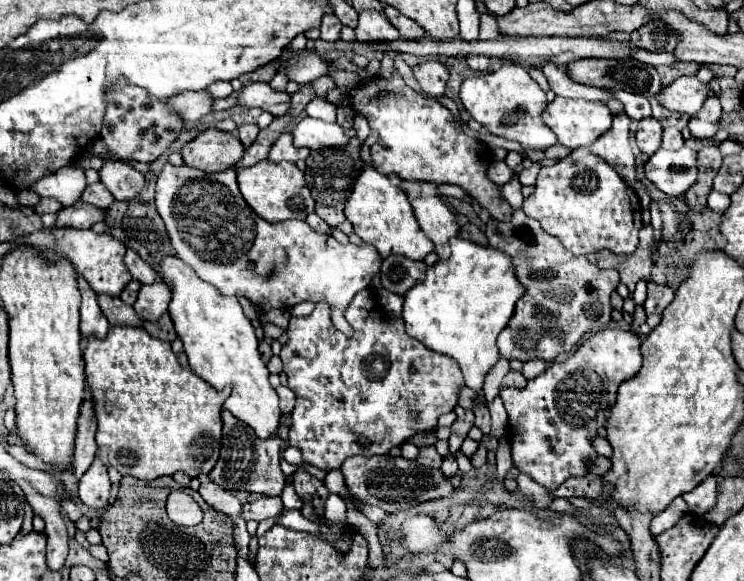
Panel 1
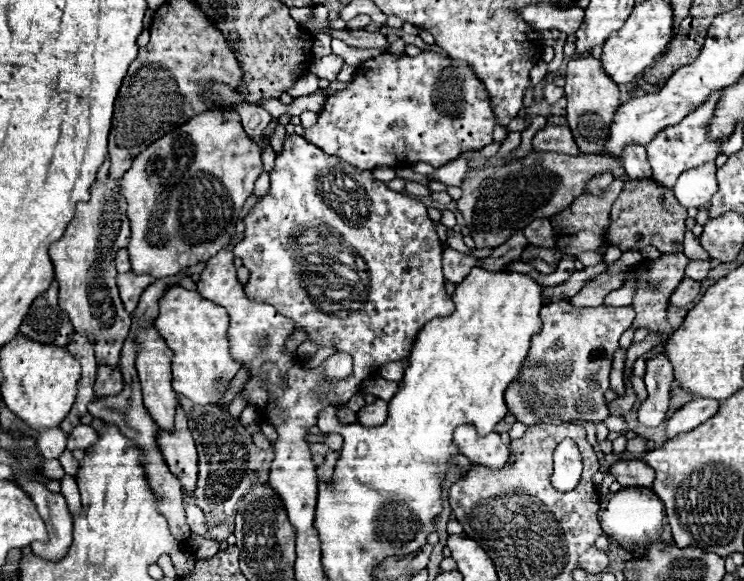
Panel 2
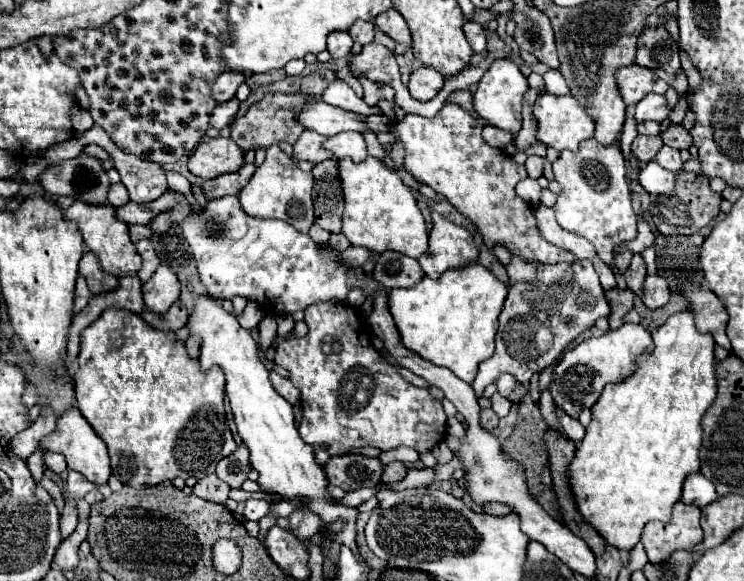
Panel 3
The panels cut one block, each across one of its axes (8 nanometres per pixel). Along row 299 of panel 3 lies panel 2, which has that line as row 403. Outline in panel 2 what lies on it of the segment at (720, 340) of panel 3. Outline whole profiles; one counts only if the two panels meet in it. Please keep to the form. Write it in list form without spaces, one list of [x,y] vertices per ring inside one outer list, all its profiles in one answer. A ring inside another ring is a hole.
[[[696,398],[688,404],[684,404],[682,408],[678,408],[670,420],[666,422],[666,436],[668,440],[686,434],[690,430],[694,430],[696,426],[704,424],[708,418],[712,418],[718,410],[720,402],[718,400],[710,400],[710,398]]]

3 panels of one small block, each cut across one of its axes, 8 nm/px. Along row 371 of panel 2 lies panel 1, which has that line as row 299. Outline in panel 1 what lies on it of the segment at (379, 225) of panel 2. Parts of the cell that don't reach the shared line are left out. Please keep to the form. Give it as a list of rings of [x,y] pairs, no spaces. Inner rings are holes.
[[[360,290],[360,294],[356,294],[356,298],[350,302],[350,306],[348,306],[348,310],[344,312],[344,316],[346,316],[348,324],[350,324],[352,330],[354,330],[352,336],[346,336],[344,332],[340,332],[340,330],[334,328],[334,324],[332,324],[332,320],[330,320],[330,306],[324,304],[324,302],[316,304],[316,308],[314,308],[314,312],[312,312],[310,316],[304,316],[304,318],[296,318],[296,316],[292,316],[292,318],[290,318],[290,326],[288,326],[288,330],[286,330],[286,334],[288,334],[288,342],[282,346],[282,352],[280,352],[280,358],[282,358],[282,362],[284,362],[284,372],[288,374],[288,388],[296,394],[296,406],[294,406],[294,410],[292,410],[292,426],[290,426],[288,442],[290,442],[290,446],[296,446],[296,448],[302,450],[302,460],[304,460],[304,464],[316,466],[316,468],[320,468],[320,470],[340,468],[342,462],[344,462],[346,458],[350,458],[350,456],[358,456],[358,454],[362,454],[362,456],[388,454],[390,448],[404,444],[404,442],[406,442],[410,436],[414,436],[418,430],[436,430],[436,422],[438,422],[438,418],[440,418],[442,414],[454,410],[454,406],[458,404],[460,390],[466,386],[458,362],[456,362],[454,358],[446,356],[446,354],[440,354],[440,352],[428,350],[428,348],[426,348],[424,344],[420,344],[416,338],[410,338],[410,336],[406,334],[406,330],[404,330],[404,320],[402,320],[400,316],[398,316],[398,318],[388,316],[388,314],[382,310],[382,306],[378,304],[378,300],[376,300],[376,296],[372,294],[372,290]],[[414,362],[416,362],[416,372],[410,370],[410,368],[414,366]],[[414,408],[416,408],[416,412],[418,412],[418,420],[416,420],[416,422],[408,416],[408,412],[414,410]],[[360,436],[368,436],[372,444],[366,446],[366,448],[358,446],[356,442],[358,442]]]

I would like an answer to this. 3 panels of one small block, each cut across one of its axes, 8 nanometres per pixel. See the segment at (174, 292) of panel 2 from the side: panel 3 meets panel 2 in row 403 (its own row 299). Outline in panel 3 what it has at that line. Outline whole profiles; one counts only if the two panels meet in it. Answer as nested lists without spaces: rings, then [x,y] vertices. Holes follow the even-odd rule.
[[[202,294],[202,296],[196,296],[194,298],[194,306],[192,306],[192,312],[190,312],[190,318],[188,318],[188,330],[190,330],[190,336],[198,336],[200,338],[200,368],[202,370],[210,370],[212,366],[220,366],[222,370],[224,370],[224,374],[226,374],[226,396],[228,396],[228,400],[230,400],[230,408],[232,408],[232,414],[234,414],[234,422],[236,422],[236,428],[238,428],[238,434],[240,434],[240,438],[242,438],[242,442],[248,446],[248,450],[250,450],[250,464],[252,464],[252,468],[254,470],[258,470],[260,472],[260,480],[258,480],[258,484],[260,484],[260,488],[264,490],[264,492],[272,492],[272,494],[280,494],[280,496],[284,496],[284,498],[294,498],[294,496],[300,496],[300,498],[306,498],[308,500],[308,508],[312,508],[324,522],[326,522],[326,530],[328,530],[328,526],[330,526],[330,522],[334,522],[334,520],[338,520],[338,518],[344,518],[346,522],[348,522],[348,526],[342,530],[342,532],[338,532],[336,536],[334,536],[334,540],[330,542],[330,558],[334,560],[334,564],[336,564],[336,560],[338,560],[338,548],[340,548],[340,544],[346,544],[346,546],[350,546],[352,550],[356,550],[356,516],[358,516],[358,510],[356,508],[346,508],[346,506],[334,506],[332,504],[332,498],[328,496],[328,492],[326,492],[326,484],[328,484],[328,480],[326,480],[326,474],[324,474],[324,470],[320,468],[320,466],[316,466],[316,460],[314,460],[314,450],[312,450],[312,446],[310,444],[304,444],[302,442],[302,438],[300,438],[300,434],[298,434],[298,430],[296,430],[296,424],[294,424],[294,412],[292,412],[292,404],[288,404],[274,388],[272,388],[272,384],[270,384],[270,380],[268,380],[268,370],[266,370],[266,366],[264,366],[264,362],[260,360],[260,356],[258,356],[258,344],[256,344],[256,340],[250,336],[250,332],[246,330],[242,330],[242,326],[238,324],[238,320],[236,320],[236,316],[232,316],[230,312],[226,312],[224,308],[222,308],[222,302],[220,300],[216,300],[216,298],[210,298],[210,296],[206,296],[206,294]]]

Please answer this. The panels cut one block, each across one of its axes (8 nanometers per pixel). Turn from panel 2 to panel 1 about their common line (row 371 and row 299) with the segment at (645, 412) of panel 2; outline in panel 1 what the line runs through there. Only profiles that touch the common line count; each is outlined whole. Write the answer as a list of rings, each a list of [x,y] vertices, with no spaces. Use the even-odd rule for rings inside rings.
[[[648,282],[648,298],[644,302],[644,310],[646,310],[646,324],[650,328],[658,326],[660,314],[672,302],[672,298],[674,298],[674,290],[672,288]]]

